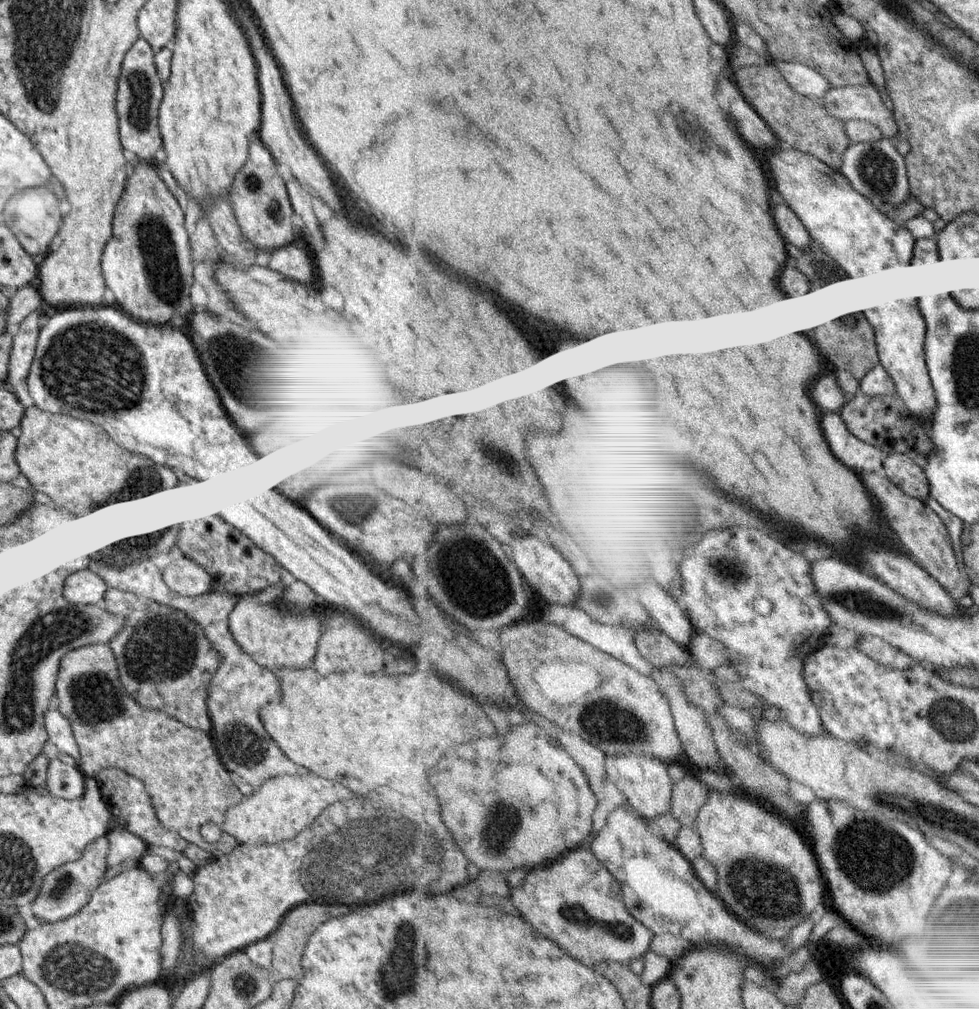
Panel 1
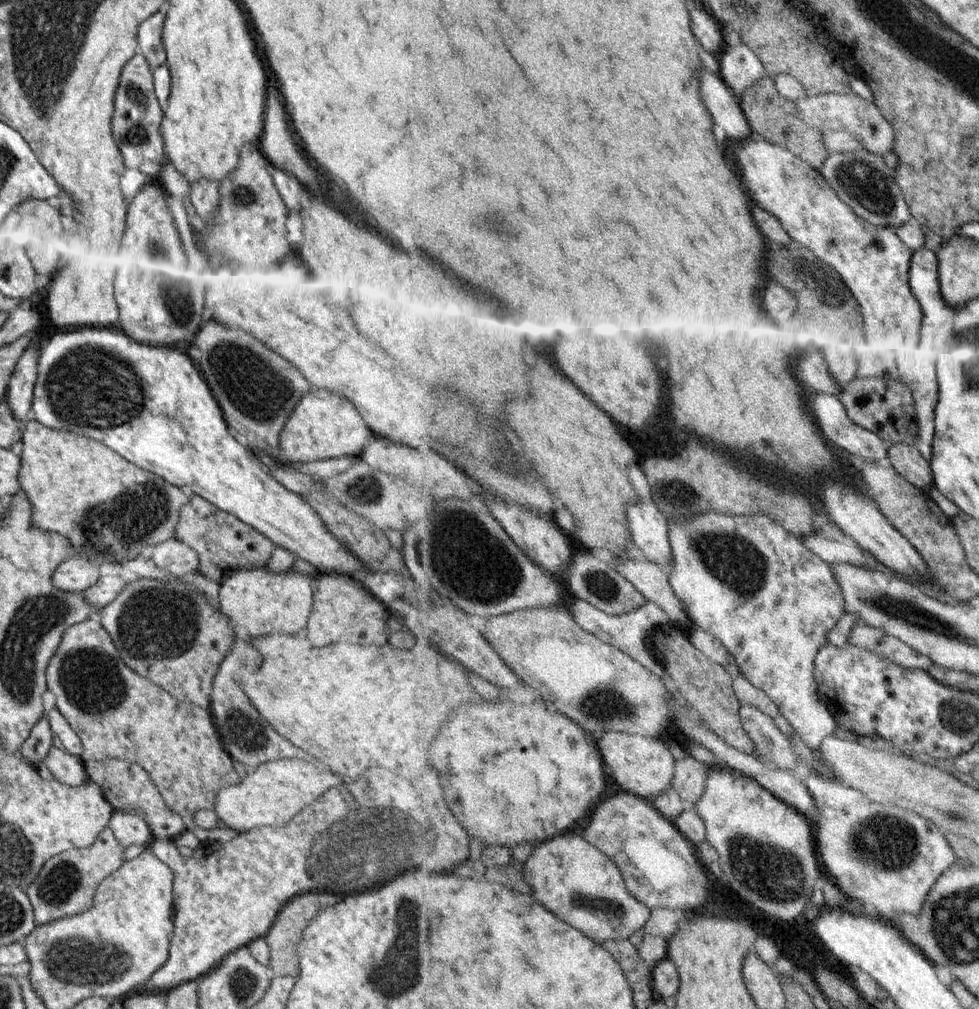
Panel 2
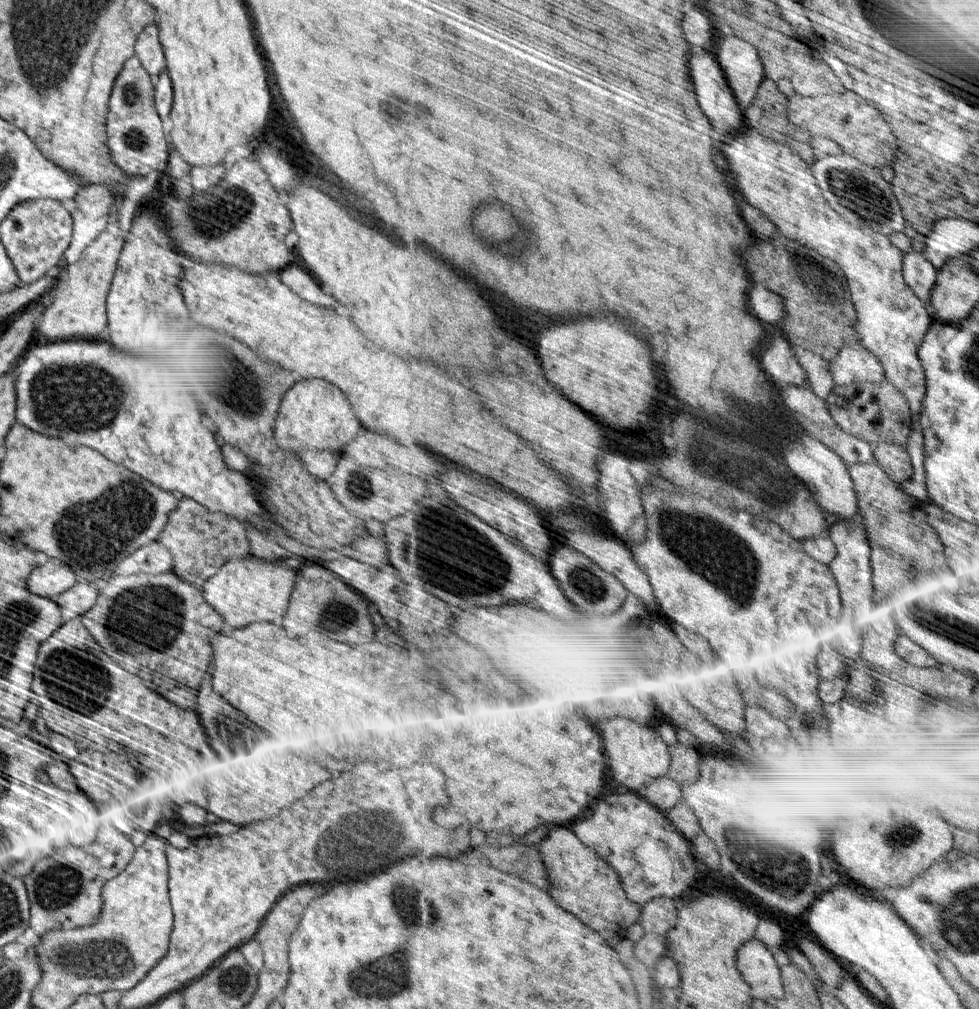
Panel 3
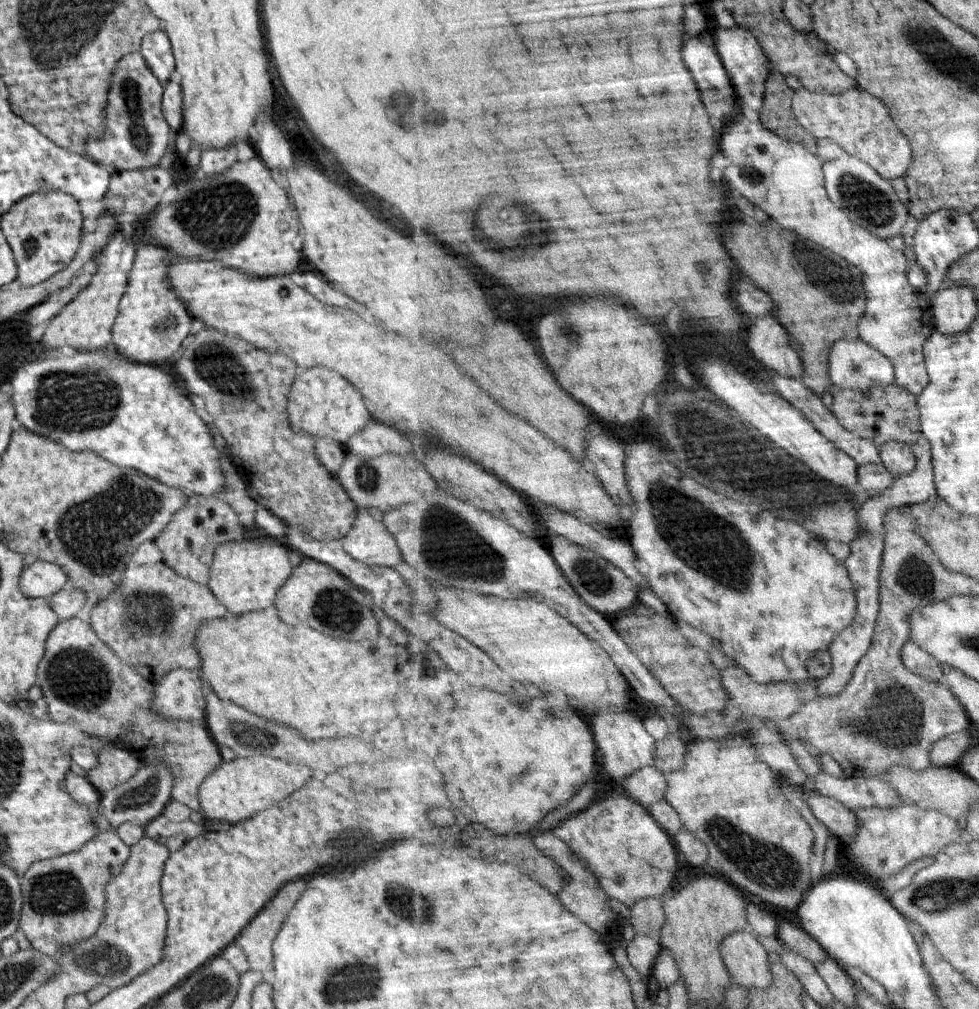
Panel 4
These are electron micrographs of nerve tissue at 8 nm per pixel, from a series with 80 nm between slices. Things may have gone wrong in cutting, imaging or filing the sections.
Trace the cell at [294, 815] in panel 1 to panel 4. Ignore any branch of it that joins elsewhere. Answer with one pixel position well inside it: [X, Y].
[233, 792]

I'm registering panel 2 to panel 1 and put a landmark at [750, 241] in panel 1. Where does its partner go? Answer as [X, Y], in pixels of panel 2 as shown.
[749, 255]

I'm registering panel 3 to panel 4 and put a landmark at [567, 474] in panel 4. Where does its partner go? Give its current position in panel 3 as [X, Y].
[561, 476]

